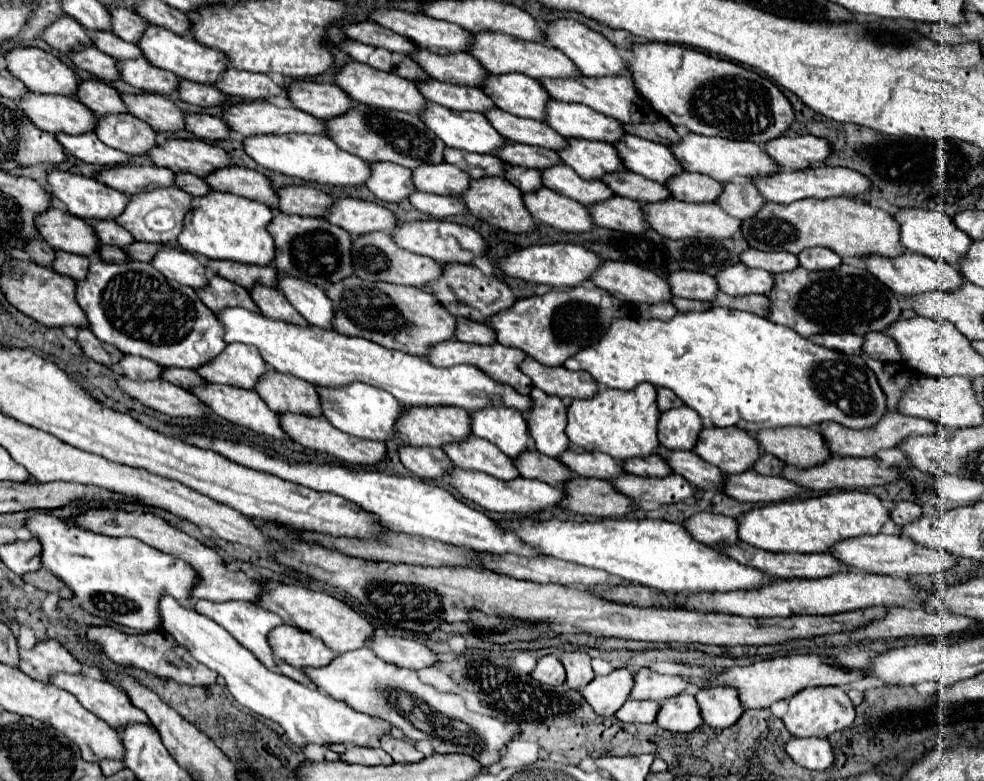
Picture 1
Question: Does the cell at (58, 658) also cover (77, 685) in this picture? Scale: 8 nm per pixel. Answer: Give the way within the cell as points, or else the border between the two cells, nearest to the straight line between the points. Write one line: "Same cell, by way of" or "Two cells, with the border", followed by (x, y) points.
Two cells, with the border (50, 683), (51, 676), (53, 674), (59, 673), (60, 671), (76, 675), (82, 674), (86, 671)

